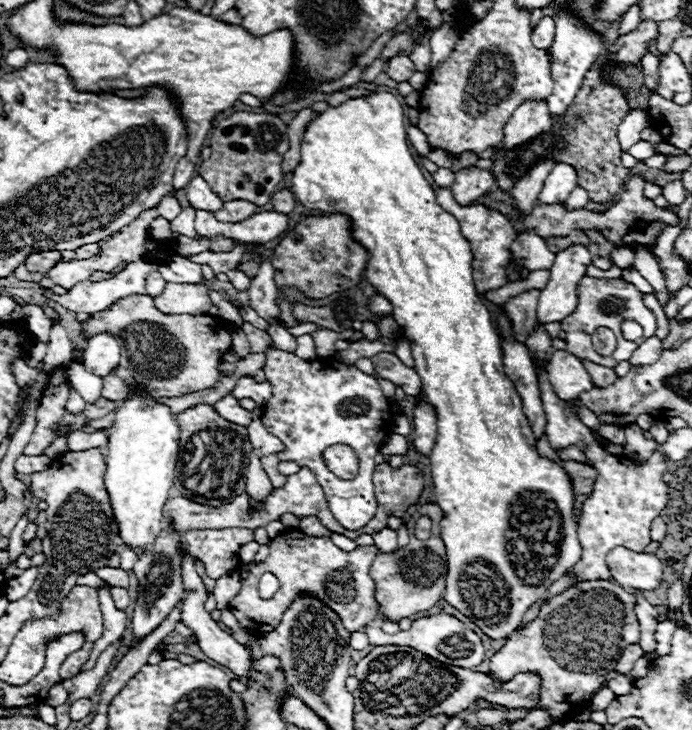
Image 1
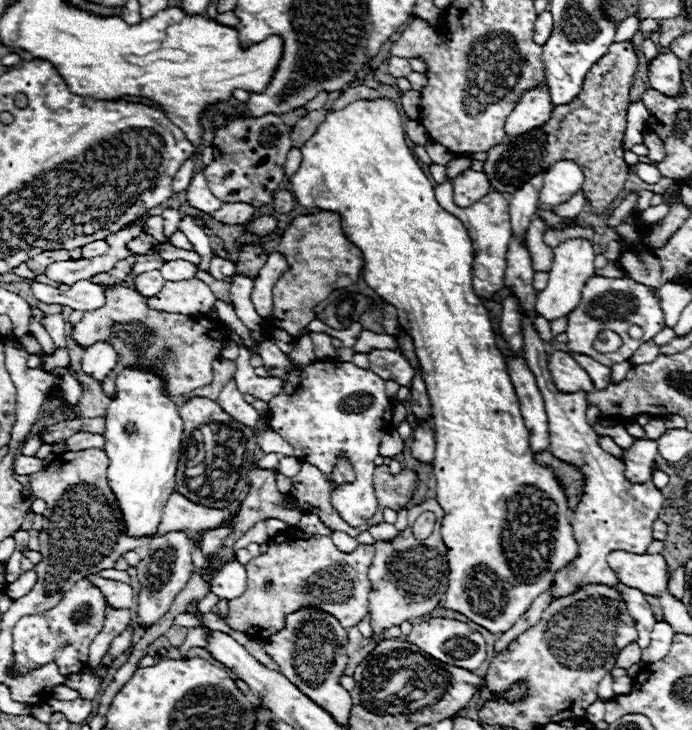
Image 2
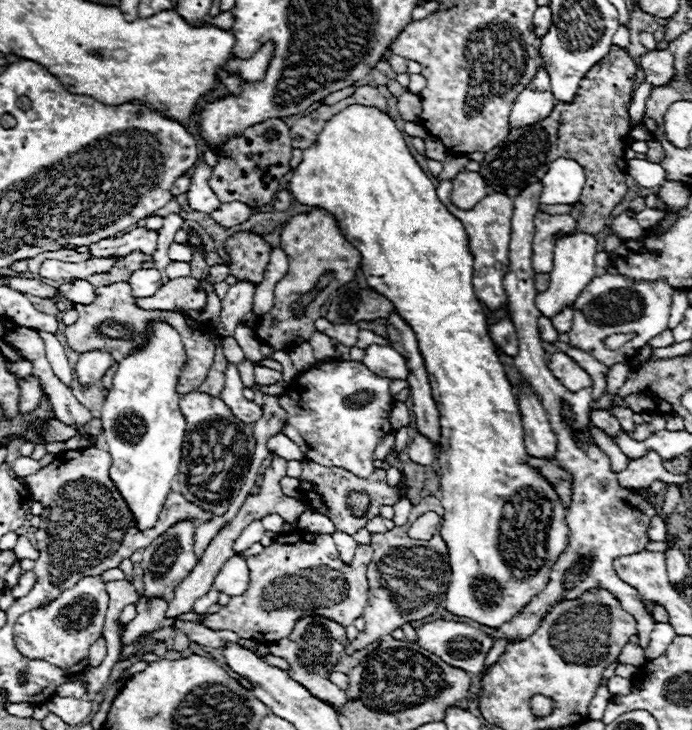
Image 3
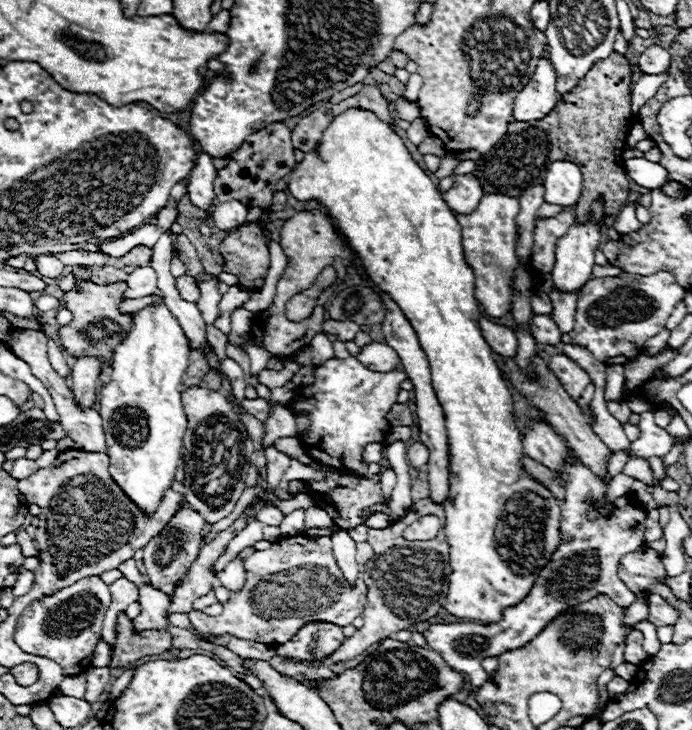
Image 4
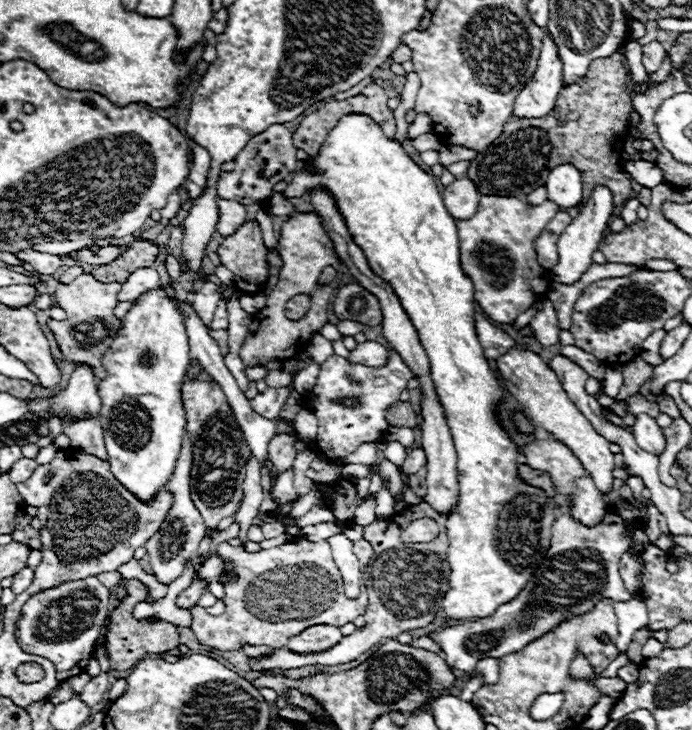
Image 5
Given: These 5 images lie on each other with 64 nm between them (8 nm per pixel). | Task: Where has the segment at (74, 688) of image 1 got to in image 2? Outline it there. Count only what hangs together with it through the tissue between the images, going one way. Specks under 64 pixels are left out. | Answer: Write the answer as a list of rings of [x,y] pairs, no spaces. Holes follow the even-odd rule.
[[[126,628],[120,636],[116,636],[116,638],[114,638],[114,642],[110,644],[110,648],[108,648],[106,656],[102,658],[102,664],[104,664],[106,668],[110,668],[110,666],[112,666],[112,662],[114,662],[122,652],[126,652],[126,650],[130,648],[130,640],[132,640],[132,630],[130,630],[130,628]],[[84,668],[82,672],[78,672],[78,674],[74,674],[74,676],[68,676],[64,684],[66,684],[66,686],[74,686],[76,690],[80,690],[80,696],[82,696],[82,698],[94,700],[96,694],[98,694],[98,690],[100,690],[102,680],[100,680],[90,668]]]

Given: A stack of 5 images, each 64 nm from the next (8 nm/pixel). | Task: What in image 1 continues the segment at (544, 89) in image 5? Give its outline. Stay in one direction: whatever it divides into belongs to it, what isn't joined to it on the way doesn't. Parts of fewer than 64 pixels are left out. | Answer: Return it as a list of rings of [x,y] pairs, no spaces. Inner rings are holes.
[[[526,102],[520,106],[508,124],[504,126],[504,148],[506,150],[518,150],[536,138],[544,136],[552,128],[552,118],[548,114],[546,102],[534,104]]]

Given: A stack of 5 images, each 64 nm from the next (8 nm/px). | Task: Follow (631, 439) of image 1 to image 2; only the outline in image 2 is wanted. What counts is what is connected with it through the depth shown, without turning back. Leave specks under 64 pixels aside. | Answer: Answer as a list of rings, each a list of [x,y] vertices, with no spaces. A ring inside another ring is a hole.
[[[634,438],[634,444],[624,450],[626,476],[632,482],[644,482],[650,478],[650,464],[658,456],[658,446],[650,438]]]

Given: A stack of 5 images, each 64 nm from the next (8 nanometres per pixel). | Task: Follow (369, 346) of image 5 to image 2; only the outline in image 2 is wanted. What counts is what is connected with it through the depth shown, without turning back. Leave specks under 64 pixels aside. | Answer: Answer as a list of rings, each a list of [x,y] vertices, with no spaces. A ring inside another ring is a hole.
[[[374,350],[368,354],[370,370],[384,380],[394,380],[400,386],[410,388],[414,378],[414,368],[394,350]]]

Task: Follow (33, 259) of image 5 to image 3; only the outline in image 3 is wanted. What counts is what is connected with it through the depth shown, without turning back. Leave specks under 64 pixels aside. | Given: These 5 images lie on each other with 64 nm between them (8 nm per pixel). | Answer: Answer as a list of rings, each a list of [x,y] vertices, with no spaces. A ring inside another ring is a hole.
[[[110,256],[110,258],[90,258],[90,260],[84,260],[84,262],[76,262],[76,264],[70,264],[70,262],[60,262],[60,260],[46,260],[40,268],[40,276],[44,278],[50,278],[50,280],[58,280],[58,282],[64,282],[64,280],[80,280],[80,278],[88,278],[92,274],[98,274],[98,272],[108,272],[116,260],[120,256]]]

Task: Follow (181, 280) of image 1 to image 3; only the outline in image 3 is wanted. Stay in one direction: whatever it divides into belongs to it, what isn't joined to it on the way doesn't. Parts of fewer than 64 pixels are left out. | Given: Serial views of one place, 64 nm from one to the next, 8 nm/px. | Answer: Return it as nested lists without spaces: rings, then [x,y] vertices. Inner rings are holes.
[[[170,262],[168,266],[166,266],[166,276],[170,278],[170,280],[174,280],[174,278],[184,278],[184,276],[190,276],[190,264],[188,262]]]

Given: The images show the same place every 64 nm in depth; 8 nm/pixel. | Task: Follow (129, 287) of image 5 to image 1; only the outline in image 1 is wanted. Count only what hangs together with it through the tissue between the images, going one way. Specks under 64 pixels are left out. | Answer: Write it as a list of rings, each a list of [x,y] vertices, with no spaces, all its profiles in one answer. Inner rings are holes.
[[[158,272],[148,274],[148,278],[146,278],[146,290],[148,290],[148,294],[152,298],[154,296],[160,296],[164,292],[164,286],[166,286],[166,282],[164,282],[164,278]]]

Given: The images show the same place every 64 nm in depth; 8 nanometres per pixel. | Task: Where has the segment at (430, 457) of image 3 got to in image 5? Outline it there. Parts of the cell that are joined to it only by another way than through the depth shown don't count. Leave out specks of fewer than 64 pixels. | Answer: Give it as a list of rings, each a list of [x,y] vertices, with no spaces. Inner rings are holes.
[[[414,448],[414,450],[406,456],[404,472],[414,474],[414,472],[418,472],[424,464],[426,464],[426,454],[424,454],[424,450],[422,450],[422,448]]]

